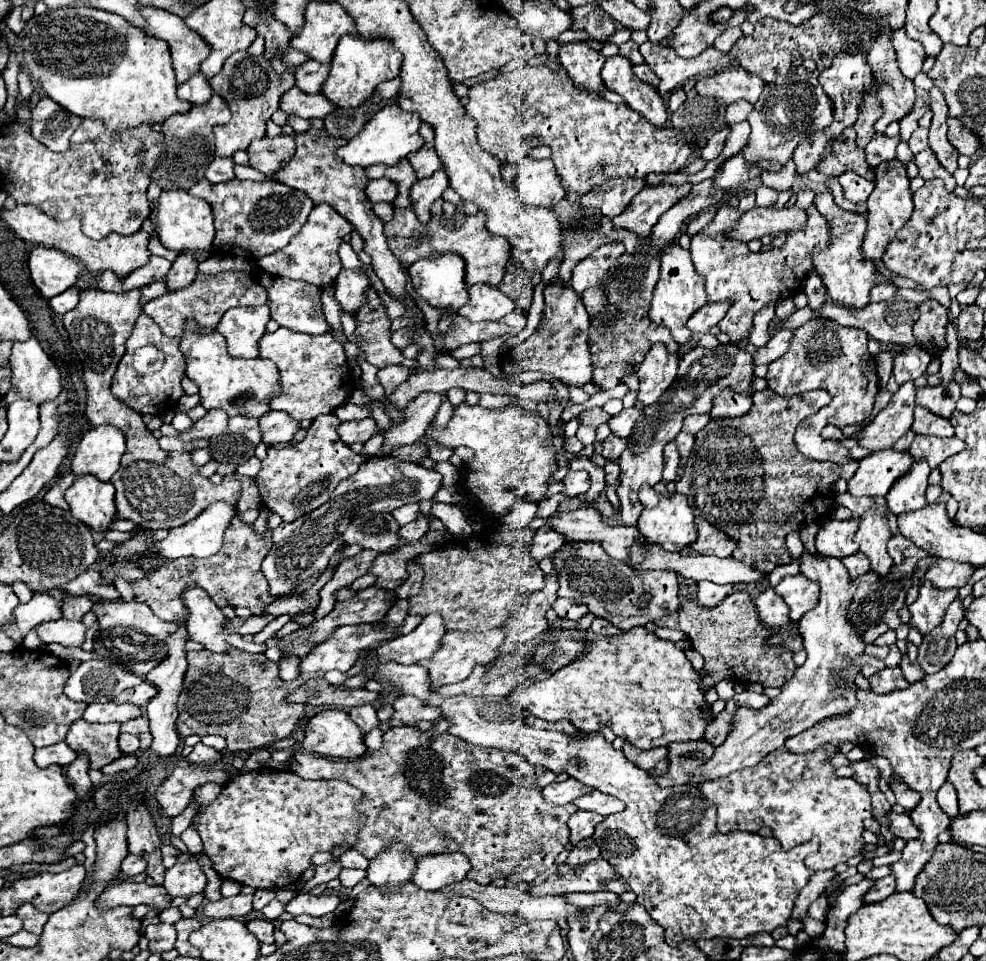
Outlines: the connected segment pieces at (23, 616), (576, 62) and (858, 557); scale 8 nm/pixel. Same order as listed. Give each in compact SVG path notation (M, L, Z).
M33 594L33 598L27 604L19 604L13 612L21 634L25 636L33 626L37 626L41 622L59 620L61 606L63 606L63 600L49 598L47 594Z
M585 42L561 44L559 62L579 90L589 90L593 94L605 90L603 78L599 74L605 64L605 56L597 50L591 50Z
M857 552L857 554L853 554L853 556L847 556L847 558L843 558L841 562L845 564L845 568L849 570L849 576L851 576L853 580L855 580L857 576L869 572L869 560L867 560L865 554L861 554L861 552Z

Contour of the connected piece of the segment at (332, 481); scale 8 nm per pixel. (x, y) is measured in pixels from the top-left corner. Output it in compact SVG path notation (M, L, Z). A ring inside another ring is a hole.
M321 414L311 422L307 436L291 448L269 448L267 458L261 462L261 470L255 476L255 484L261 492L263 504L273 512L283 512L285 522L293 522L303 514L319 508L329 500L329 494L337 484L357 472L359 464L367 458L353 452L337 434L335 414Z

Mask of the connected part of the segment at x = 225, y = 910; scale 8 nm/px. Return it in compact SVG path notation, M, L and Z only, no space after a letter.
M237 894L231 898L221 898L217 902L205 902L203 914L207 918L241 918L253 910L251 900L253 896Z

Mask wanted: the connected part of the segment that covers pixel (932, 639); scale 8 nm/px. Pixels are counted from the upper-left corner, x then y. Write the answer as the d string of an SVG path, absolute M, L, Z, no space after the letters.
M955 600L947 608L941 626L937 626L935 630L923 636L917 662L925 674L939 672L953 658L957 650L955 632L957 632L957 624L961 622L961 618L963 618L963 604L961 600Z

